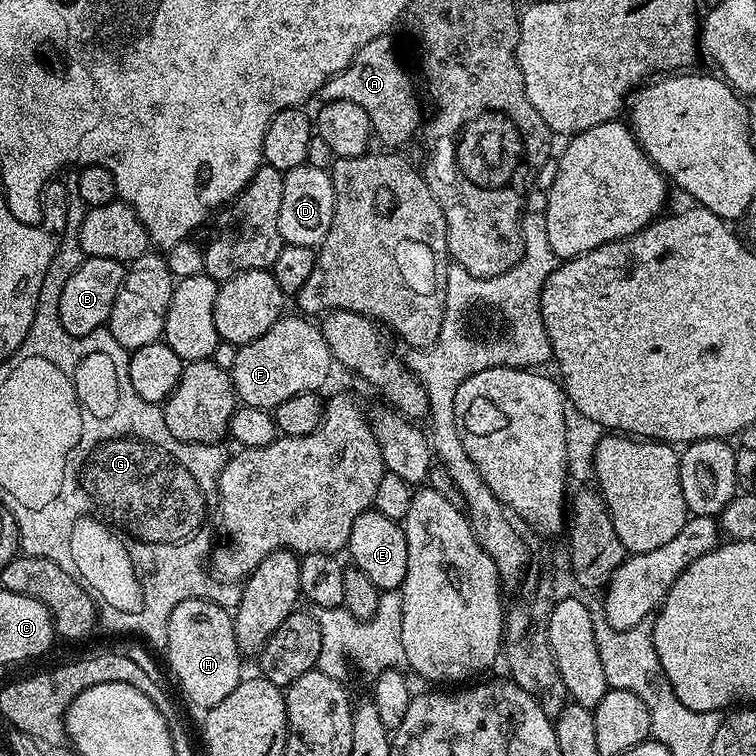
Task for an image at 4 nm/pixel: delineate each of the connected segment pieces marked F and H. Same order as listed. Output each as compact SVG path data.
M289 314L281 315L280 320L274 322L274 326L270 326L270 330L266 330L266 334L262 334L262 338L254 338L254 342L246 342L237 347L234 366L230 370L230 375L232 377L232 385L234 386L234 390L236 391L236 395L241 405L249 408L267 408L269 410L275 410L279 404L286 402L286 398L294 398L294 394L302 394L303 392L319 393L321 391L320 387L327 382L328 375L331 374L332 368L334 369L334 361L330 354L330 346L326 346L326 338L322 338L319 323L313 322L311 319L305 318L300 314L295 314L296 316L288 315Z
M204 599L178 602L174 614L170 614L166 630L168 668L177 686L184 691L185 698L199 710L218 706L218 702L222 702L222 698L226 698L226 694L230 694L242 679L242 653L234 630L233 613L212 600Z

